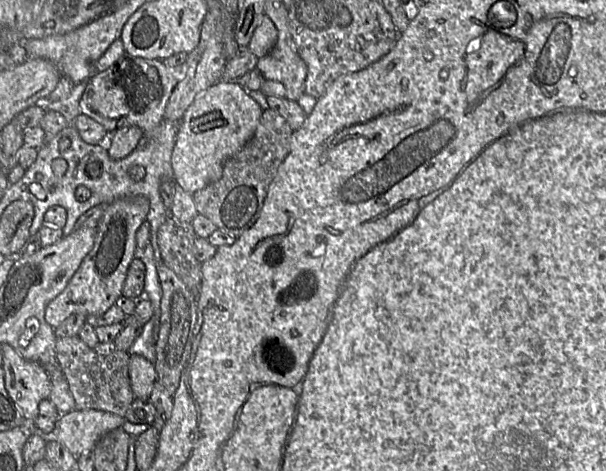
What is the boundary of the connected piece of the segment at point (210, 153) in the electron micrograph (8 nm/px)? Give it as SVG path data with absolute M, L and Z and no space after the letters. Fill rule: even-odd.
M236 80L220 81L198 94L177 124L172 152L174 178L192 195L222 176L225 161L252 138L263 109Z

